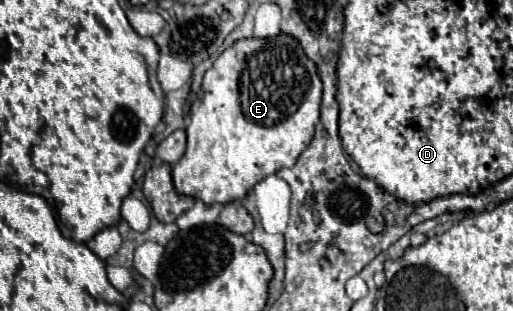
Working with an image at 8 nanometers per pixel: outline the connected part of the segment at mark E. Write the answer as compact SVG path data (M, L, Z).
M279 34L275 38L267 38L267 40L257 40L257 38L245 38L235 42L231 48L227 48L213 64L211 70L207 70L205 78L203 78L203 86L197 94L197 100L191 106L191 124L187 126L187 152L185 156L173 166L173 184L175 190L183 196L189 196L193 200L201 200L203 204L211 206L223 206L227 202L235 202L235 200L243 200L251 186L255 186L255 182L261 182L267 174L277 174L281 168L285 166L293 166L299 158L299 154L307 148L307 144L313 138L313 130L315 124L319 122L319 104L321 104L321 80L315 72L315 64L305 56L303 48L299 46L299 42L287 34Z

